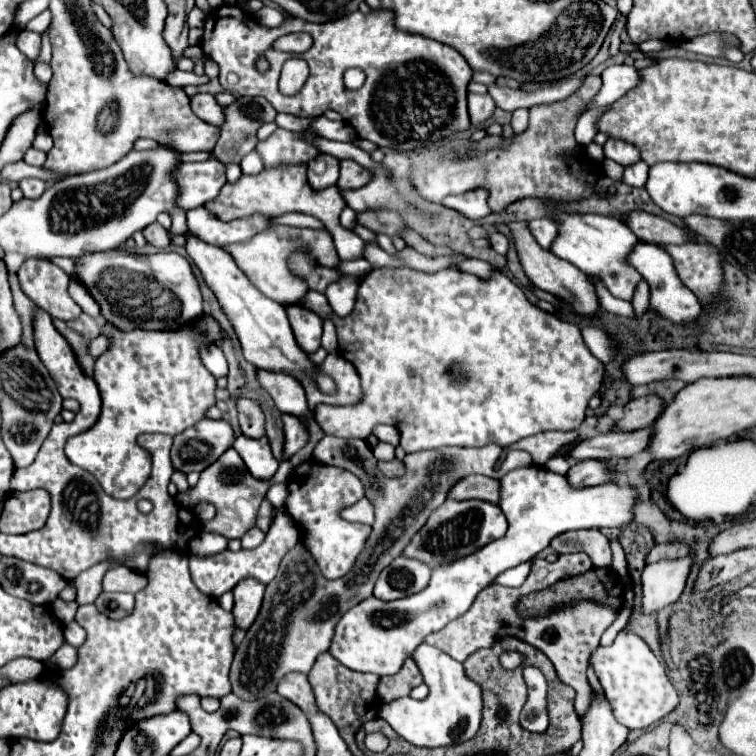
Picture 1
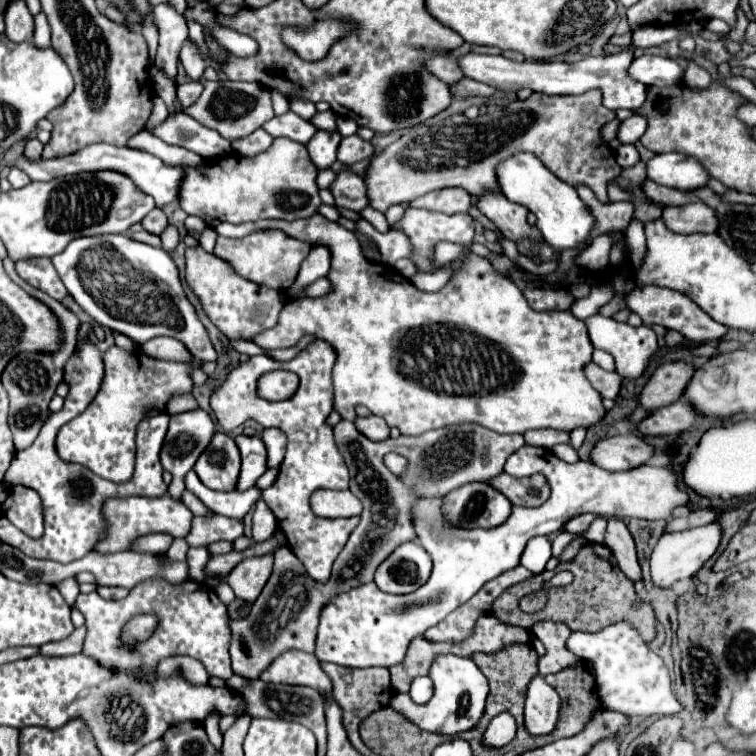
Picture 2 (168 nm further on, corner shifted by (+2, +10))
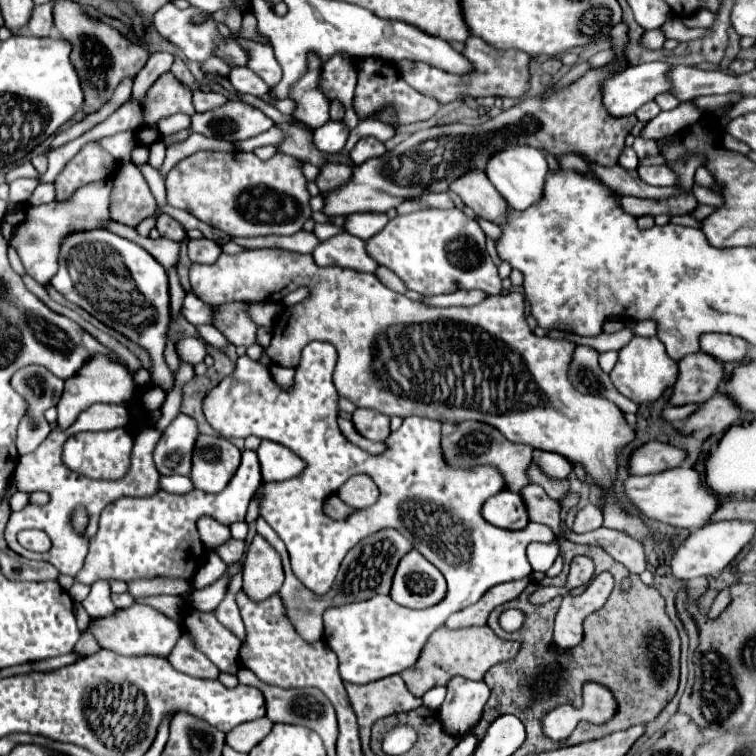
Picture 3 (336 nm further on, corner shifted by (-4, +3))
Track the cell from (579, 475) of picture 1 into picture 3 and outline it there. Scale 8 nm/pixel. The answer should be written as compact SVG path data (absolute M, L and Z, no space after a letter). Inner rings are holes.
M651 441L639 447L629 461L629 471L631 475L649 475L649 473L661 473L667 469L675 469L683 465L687 459L687 451L661 443L661 441Z

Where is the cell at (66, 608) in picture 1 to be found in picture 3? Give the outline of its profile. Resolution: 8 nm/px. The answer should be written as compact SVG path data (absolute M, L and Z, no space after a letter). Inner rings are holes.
M245 451L237 473L227 485L227 489L239 489L239 493L227 493L227 489L219 493L203 493L193 489L183 495L157 491L151 497L118 499L103 509L99 531L89 539L89 555L75 579L85 585L91 585L97 579L119 579L129 583L135 579L171 577L189 581L207 557L207 551L199 539L197 519L207 515L227 527L243 521L245 511L261 483L257 455L255 451Z

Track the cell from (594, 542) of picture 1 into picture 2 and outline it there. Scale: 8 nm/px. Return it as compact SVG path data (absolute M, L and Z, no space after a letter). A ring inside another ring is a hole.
M581 514L581 516L573 518L573 520L569 520L569 522L563 526L563 532L569 532L569 534L581 534L581 532L585 532L585 530L591 526L593 520L595 520L593 514Z

